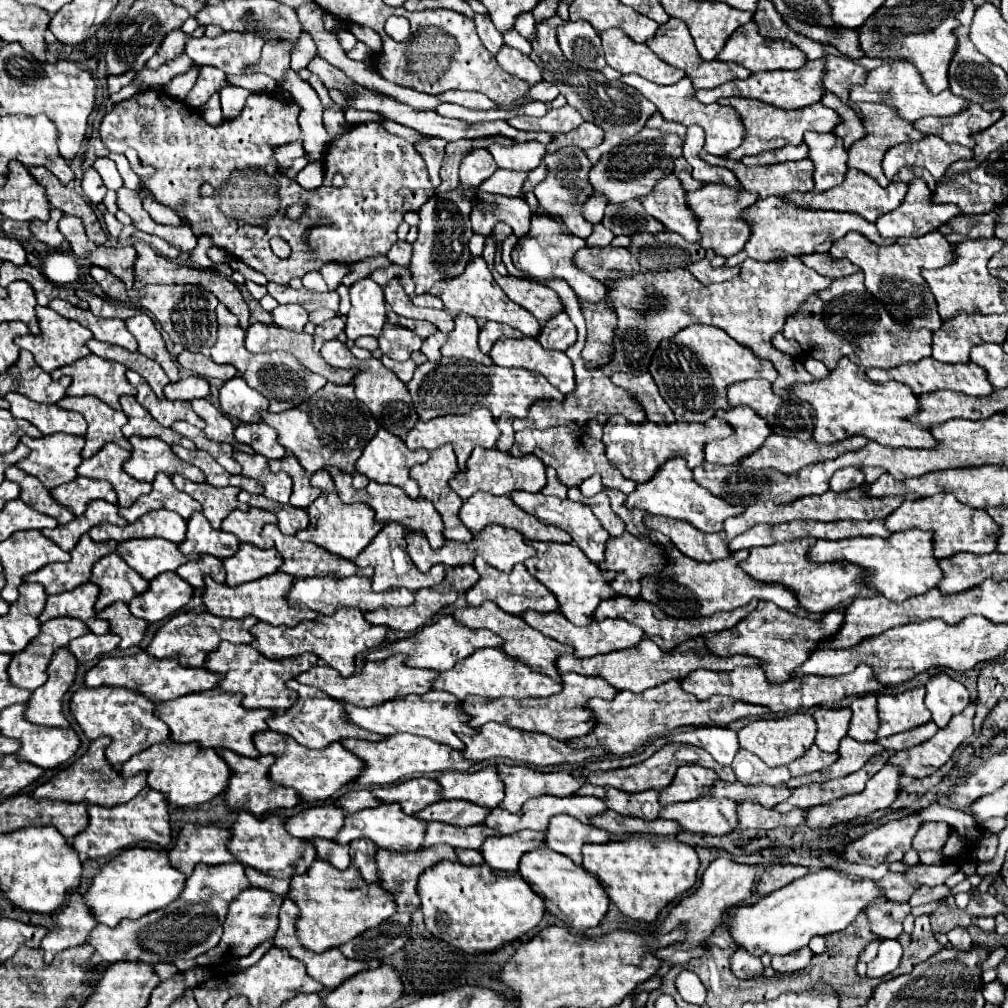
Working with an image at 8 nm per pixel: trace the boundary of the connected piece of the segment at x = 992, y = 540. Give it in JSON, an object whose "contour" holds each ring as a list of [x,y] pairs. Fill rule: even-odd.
{"contour":[[[941,493],[919,501],[905,501],[895,513],[891,513],[885,519],[885,527],[891,531],[903,531],[903,529],[921,529],[921,531],[933,531],[935,535],[935,557],[945,559],[953,557],[961,551],[985,555],[997,551],[997,541],[1001,535],[1001,529],[997,529],[997,523],[991,521],[989,513],[983,509],[973,509],[969,505],[959,503],[953,493]]]}

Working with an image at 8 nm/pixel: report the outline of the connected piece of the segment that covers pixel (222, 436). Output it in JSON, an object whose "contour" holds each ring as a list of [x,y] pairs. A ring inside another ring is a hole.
{"contour":[[[195,399],[191,405],[193,405],[193,411],[197,411],[197,415],[207,423],[205,435],[207,435],[211,441],[231,443],[237,451],[255,453],[249,445],[235,441],[235,435],[233,435],[233,433],[235,433],[235,423],[233,423],[225,413],[221,413],[217,407],[213,407],[211,401],[207,401],[207,399]]]}

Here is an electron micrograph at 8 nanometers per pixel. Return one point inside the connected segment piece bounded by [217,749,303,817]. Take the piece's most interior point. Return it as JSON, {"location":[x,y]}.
{"location":[250,788]}

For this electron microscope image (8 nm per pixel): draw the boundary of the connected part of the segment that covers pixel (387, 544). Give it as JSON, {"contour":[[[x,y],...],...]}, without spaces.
{"contour":[[[387,523],[381,533],[369,543],[369,547],[365,547],[359,557],[355,559],[357,567],[373,567],[375,575],[373,575],[373,591],[387,591],[387,589],[399,589],[405,587],[409,591],[417,591],[417,589],[425,589],[425,587],[433,587],[437,583],[441,583],[445,579],[445,569],[443,565],[435,565],[431,567],[427,573],[421,573],[413,561],[409,559],[407,551],[405,551],[405,537],[401,533],[409,533],[411,529],[407,529],[405,525],[399,523]]]}

